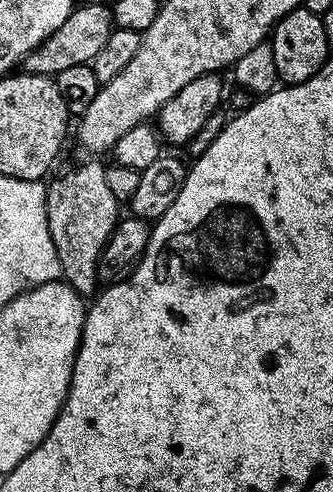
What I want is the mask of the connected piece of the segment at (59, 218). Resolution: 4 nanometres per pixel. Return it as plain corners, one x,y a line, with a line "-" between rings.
98,159
90,160
94,161
82,161
60,174
54,182
51,180
46,190
48,231
60,259
62,277
67,285
83,295
93,294
99,288
98,258
120,220
120,202
108,188
106,165

